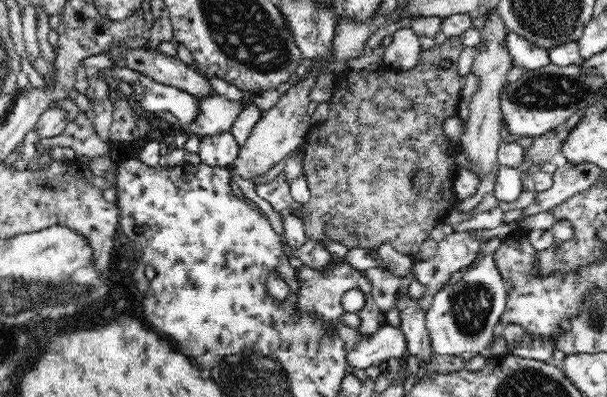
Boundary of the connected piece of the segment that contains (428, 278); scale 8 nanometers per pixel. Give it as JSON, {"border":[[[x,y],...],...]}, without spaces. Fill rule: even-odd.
{"border":[[[470,231],[447,235],[439,242],[437,254],[428,261],[415,259],[414,279],[425,285],[426,293],[435,295],[459,269],[471,266],[479,258],[479,250],[485,239],[477,239]]]}

